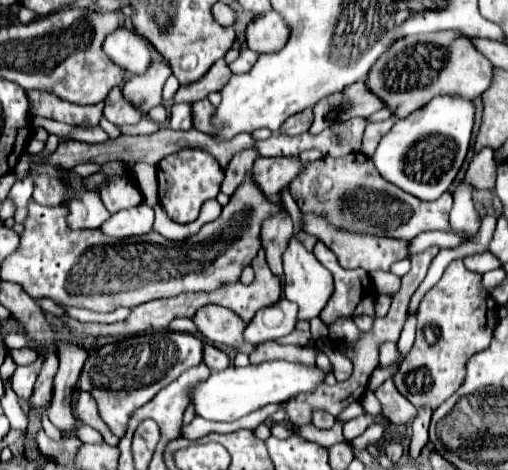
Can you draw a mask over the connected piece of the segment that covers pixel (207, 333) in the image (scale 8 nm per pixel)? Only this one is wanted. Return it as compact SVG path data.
M205 306L199 310L199 314L195 314L195 322L199 322L199 330L203 330L201 336L211 344L225 344L245 354L255 349L254 345L243 338L247 322L227 308Z

